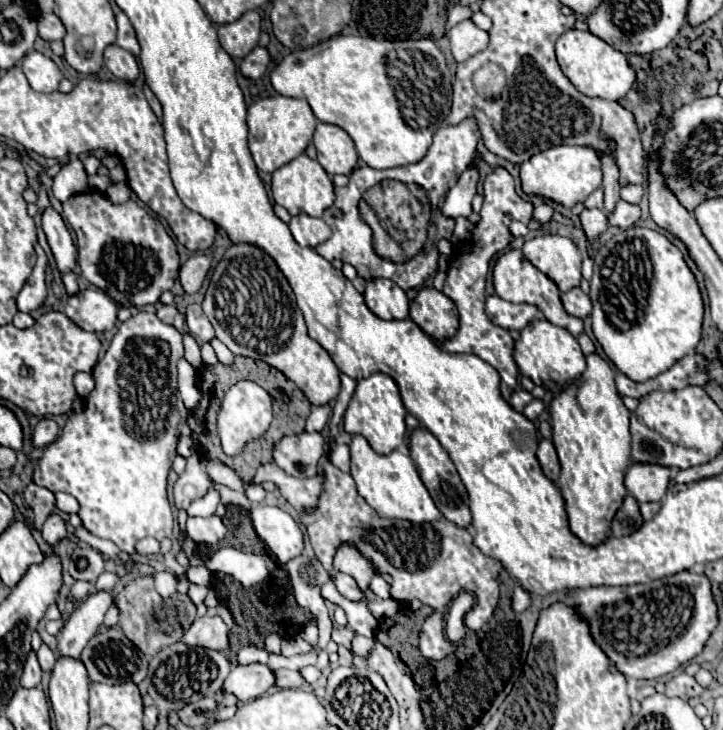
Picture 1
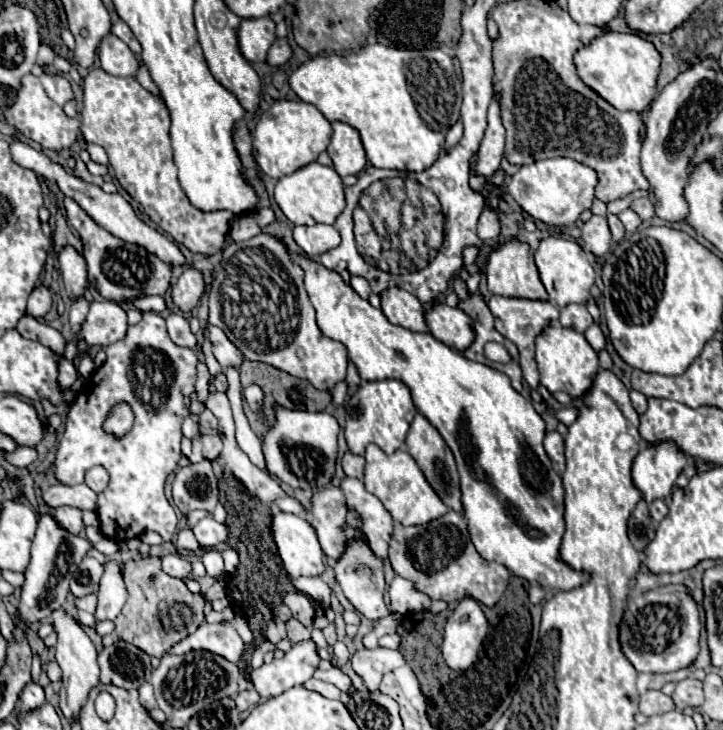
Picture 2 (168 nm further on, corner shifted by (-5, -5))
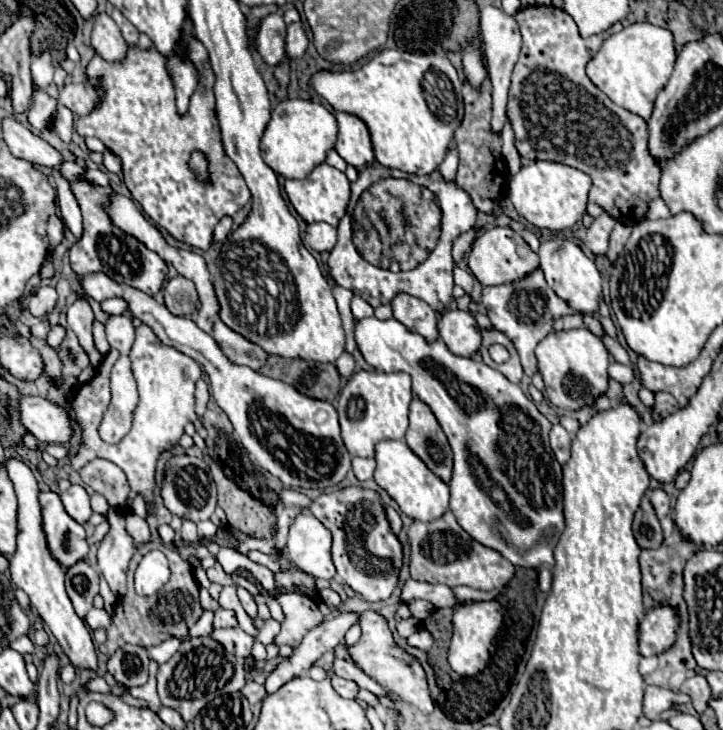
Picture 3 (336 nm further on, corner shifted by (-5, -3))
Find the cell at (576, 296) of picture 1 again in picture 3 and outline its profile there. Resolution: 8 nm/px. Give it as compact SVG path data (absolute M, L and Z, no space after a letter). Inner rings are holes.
M580 313L560 317L560 319L554 323L554 329L556 329L556 331L560 331L560 329L578 329L578 327L584 327L584 319L582 319Z

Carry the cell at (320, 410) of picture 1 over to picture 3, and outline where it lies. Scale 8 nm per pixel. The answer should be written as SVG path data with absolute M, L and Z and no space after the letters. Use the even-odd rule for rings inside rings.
M344 351L344 353L338 357L338 361L336 361L336 369L338 369L338 373L340 373L342 377L350 377L350 375L352 375L352 369L354 369L354 359L352 359L352 355Z

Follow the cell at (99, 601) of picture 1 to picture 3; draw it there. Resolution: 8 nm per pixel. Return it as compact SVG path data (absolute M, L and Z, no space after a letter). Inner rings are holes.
M110 509L108 513L110 533L98 547L98 569L108 581L112 593L116 597L126 595L126 569L128 561L134 555L134 541L124 529L124 515L118 509Z

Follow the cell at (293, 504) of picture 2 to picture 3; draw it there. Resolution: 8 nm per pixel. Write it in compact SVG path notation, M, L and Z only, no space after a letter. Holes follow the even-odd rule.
M346 487L334 493L322 493L308 505L308 511L332 533L332 559L338 577L366 601L386 601L398 583L398 567L402 567L402 545L388 527L380 497L370 489Z

